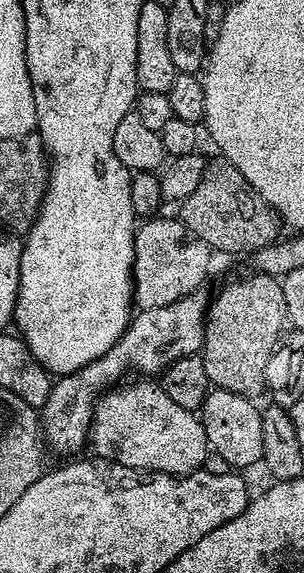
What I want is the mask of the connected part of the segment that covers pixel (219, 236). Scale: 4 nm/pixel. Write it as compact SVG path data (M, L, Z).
M216 159L206 163L203 182L199 182L195 194L180 201L179 219L190 237L201 240L210 249L255 254L278 239L277 231L283 228L283 221L275 209L250 188L230 160Z

